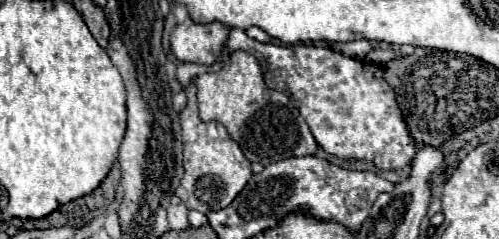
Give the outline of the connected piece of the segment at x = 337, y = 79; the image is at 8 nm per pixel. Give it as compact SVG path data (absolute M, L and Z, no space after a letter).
M231 29L227 45L231 51L243 49L243 51L255 55L263 71L265 69L281 71L281 75L287 79L289 97L291 97L293 105L301 111L317 145L323 147L323 151L327 151L329 155L335 155L337 159L345 159L345 161L373 163L377 169L383 169L383 171L399 171L399 169L411 165L411 161L415 159L415 153L417 153L415 141L405 123L405 115L397 103L397 93L385 81L381 65L345 57L329 47L317 47L317 45L277 47L271 43L265 45L265 43L259 43L259 41L247 37L243 29Z

